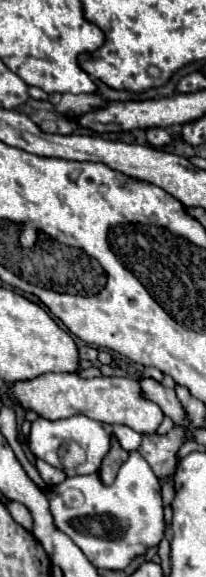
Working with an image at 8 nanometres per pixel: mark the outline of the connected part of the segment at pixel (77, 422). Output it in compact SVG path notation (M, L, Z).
M72 415L72 417L60 419L56 423L38 417L32 423L32 429L30 429L30 435L28 435L28 447L38 459L44 459L46 463L54 465L56 469L62 469L68 477L90 475L90 473L98 471L102 457L108 453L112 435L118 437L118 443L126 451L138 449L140 441L142 441L142 435L132 431L126 425L106 425L106 423L88 419L86 415Z

